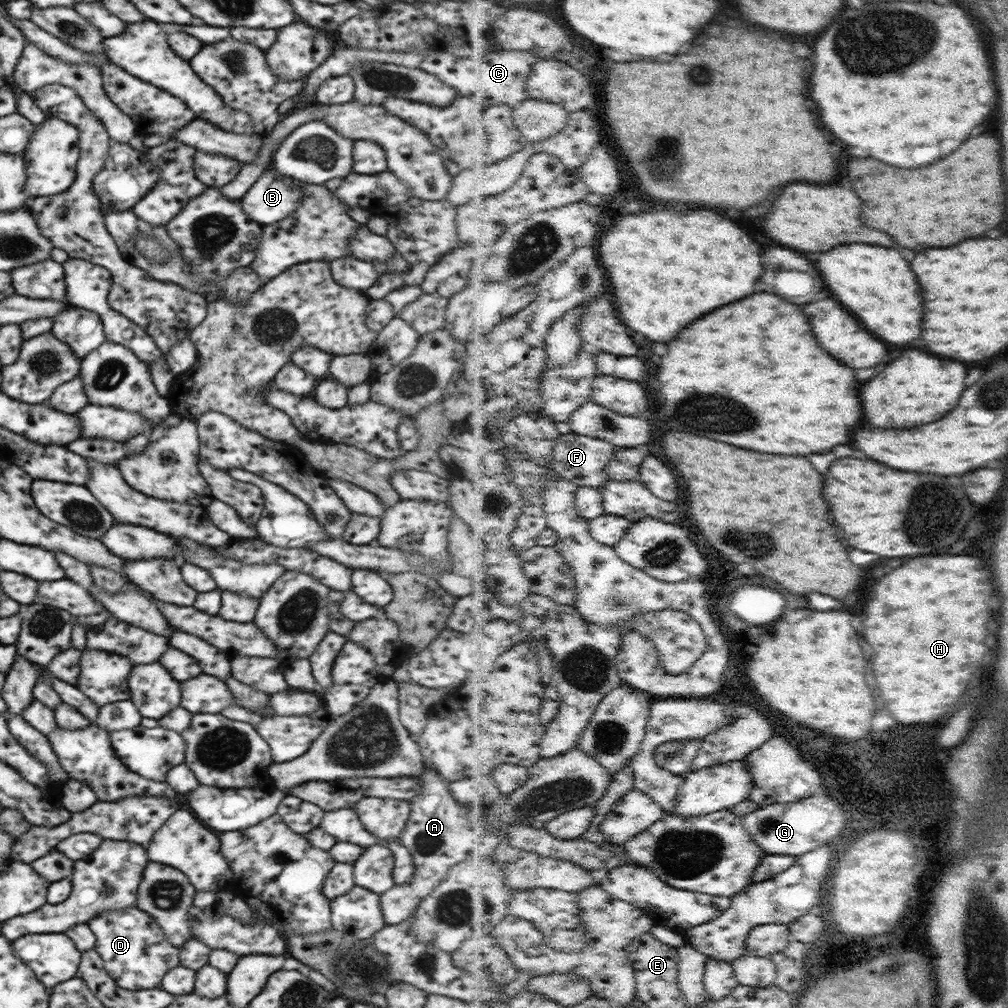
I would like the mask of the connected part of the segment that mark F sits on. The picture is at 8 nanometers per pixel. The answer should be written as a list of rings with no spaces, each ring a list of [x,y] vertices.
[[[570,433],[562,435],[556,446],[553,464],[562,477],[580,486],[602,488],[610,481],[606,466],[619,447],[604,439]]]

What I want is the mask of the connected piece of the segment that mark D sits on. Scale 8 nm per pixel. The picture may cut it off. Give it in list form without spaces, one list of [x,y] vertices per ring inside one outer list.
[[[138,907],[100,912],[87,926],[96,935],[95,949],[103,960],[104,968],[120,988],[158,989],[164,974],[180,966],[180,947],[172,945],[152,915]]]

